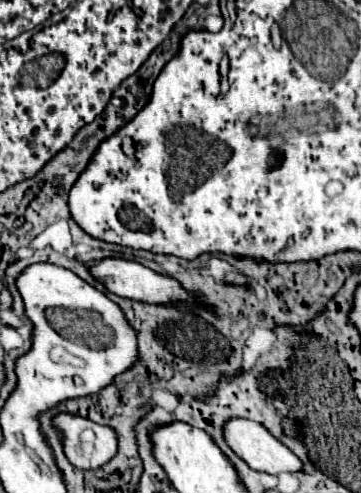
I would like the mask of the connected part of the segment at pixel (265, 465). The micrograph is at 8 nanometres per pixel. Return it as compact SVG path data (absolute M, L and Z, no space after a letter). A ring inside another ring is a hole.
M231 419L231 421L227 421L225 441L255 471L263 471L263 473L269 473L269 475L303 471L301 459L293 451L289 451L281 441L277 441L263 425L259 425L255 421L249 421L249 419Z

